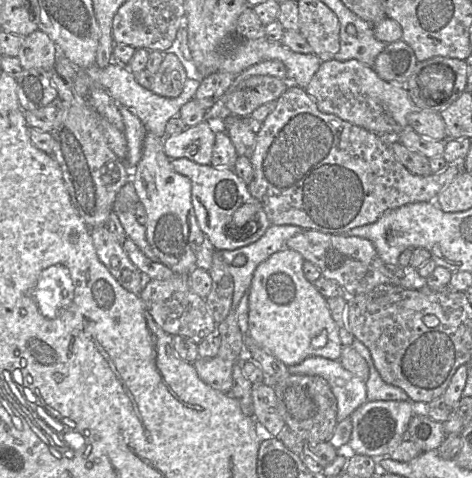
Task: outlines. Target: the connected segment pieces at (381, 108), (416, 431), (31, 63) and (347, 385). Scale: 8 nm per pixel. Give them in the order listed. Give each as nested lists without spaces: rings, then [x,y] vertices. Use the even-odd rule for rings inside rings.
[[[333,58],[322,62],[305,90],[314,99],[321,112],[334,114],[344,121],[380,136],[397,136],[408,127],[407,116],[416,110],[405,85],[398,85],[381,79],[372,67],[356,59],[338,61]]]
[[[414,414],[408,424],[407,437],[415,442],[422,452],[437,450],[446,438],[443,423],[432,420],[428,415]]]
[[[37,29],[23,37],[17,58],[23,69],[54,69],[56,44],[41,30]]]
[[[311,356],[297,365],[288,366],[290,374],[324,378],[337,399],[337,422],[350,417],[367,402],[366,383],[342,367],[338,360]]]

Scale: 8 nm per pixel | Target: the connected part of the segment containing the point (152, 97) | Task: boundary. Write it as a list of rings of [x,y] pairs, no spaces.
[[[111,62],[105,68],[99,68],[96,64],[87,69],[81,69],[90,79],[103,88],[110,97],[119,105],[127,107],[134,113],[144,124],[147,131],[154,133],[160,137],[162,141],[166,137],[165,126],[168,120],[179,114],[180,108],[194,98],[194,95],[200,85],[200,81],[187,78],[181,94],[176,98],[167,98],[153,93],[150,89],[142,87],[134,79],[134,73],[129,70],[127,66],[120,66]]]

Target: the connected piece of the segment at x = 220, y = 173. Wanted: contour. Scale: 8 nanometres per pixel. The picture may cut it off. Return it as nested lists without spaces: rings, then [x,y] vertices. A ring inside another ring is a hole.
[[[187,158],[171,159],[170,165],[175,172],[190,179],[191,201],[197,223],[215,250],[232,251],[254,243],[254,234],[259,229],[258,222],[250,220],[245,225],[237,227],[233,223],[233,214],[244,204],[254,205],[258,213],[262,213],[264,209],[261,203],[251,195],[246,183],[235,174],[233,169],[200,165]]]

